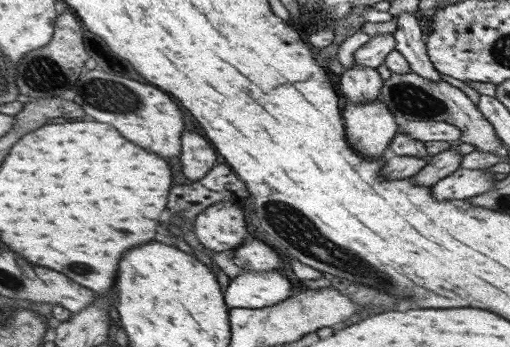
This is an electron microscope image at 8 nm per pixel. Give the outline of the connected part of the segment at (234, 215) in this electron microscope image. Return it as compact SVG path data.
M230 201L212 203L200 211L192 223L190 230L194 237L210 253L234 250L244 242L244 237L248 241L242 209Z

